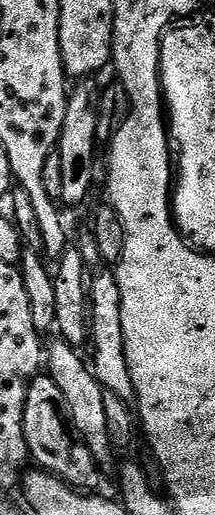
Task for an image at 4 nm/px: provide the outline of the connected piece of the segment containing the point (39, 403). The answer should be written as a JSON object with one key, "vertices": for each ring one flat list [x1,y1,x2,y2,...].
{"vertices":[[39,373,29,383,23,431,32,462,40,470,50,471,74,489,97,489,100,485,102,468,94,461,91,449,87,449,79,429,75,429,75,417,71,417,67,397,63,397,59,385,55,385,48,373]]}

